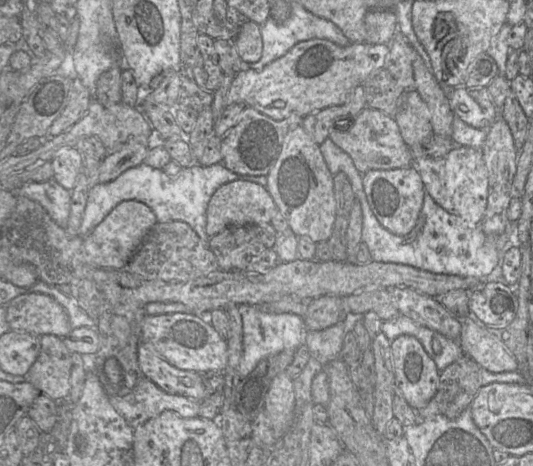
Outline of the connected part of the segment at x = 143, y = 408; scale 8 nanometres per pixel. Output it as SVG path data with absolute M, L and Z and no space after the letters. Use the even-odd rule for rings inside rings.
M146 377L138 382L131 393L122 397L111 396L108 400L132 429L166 410L184 418L197 417L199 412L199 402L169 394Z

